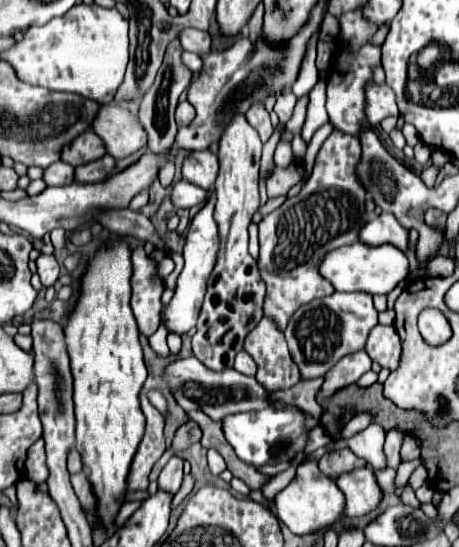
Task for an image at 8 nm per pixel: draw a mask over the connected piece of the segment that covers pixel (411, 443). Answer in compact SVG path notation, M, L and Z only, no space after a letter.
M406 437L404 443L402 443L402 457L406 461L410 461L410 459L414 459L418 455L420 455L420 441L414 439L414 437Z

